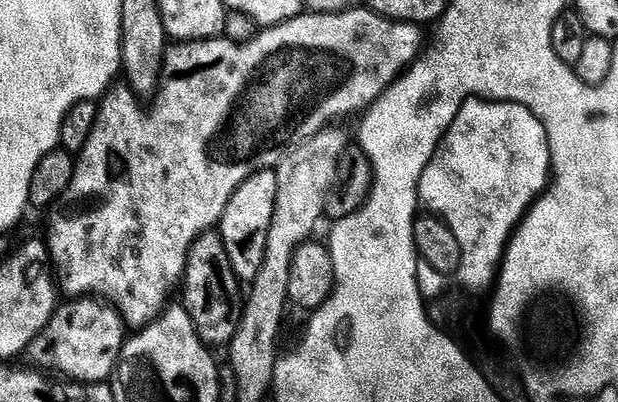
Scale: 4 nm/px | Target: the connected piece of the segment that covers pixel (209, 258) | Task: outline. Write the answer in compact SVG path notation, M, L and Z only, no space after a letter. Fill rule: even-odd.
M215 230L199 235L188 250L188 264L184 270L182 305L194 321L196 332L206 345L223 343L228 345L239 329L242 312L242 295L236 292L238 280L228 263L223 241Z

